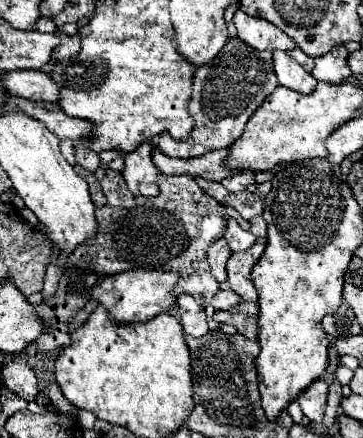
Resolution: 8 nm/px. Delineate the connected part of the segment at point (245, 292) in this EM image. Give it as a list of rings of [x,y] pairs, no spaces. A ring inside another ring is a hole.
[[[258,238],[254,242],[254,246],[248,248],[246,252],[234,252],[230,256],[228,264],[226,264],[230,288],[238,296],[242,296],[246,302],[256,302],[258,300],[258,292],[256,292],[254,282],[250,278],[250,270],[258,262],[258,258],[262,256],[264,248],[266,248],[266,238]]]

